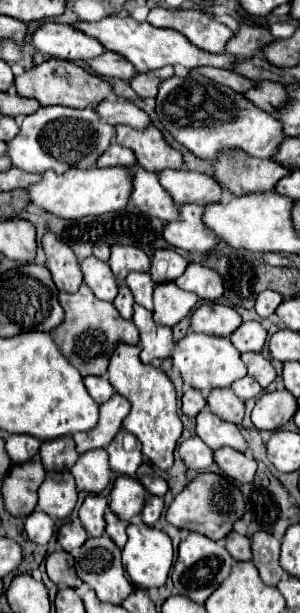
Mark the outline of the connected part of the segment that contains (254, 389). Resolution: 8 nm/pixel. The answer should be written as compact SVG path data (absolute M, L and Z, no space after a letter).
M244 376L244 378L240 378L240 380L236 380L234 384L232 384L232 390L238 394L238 398L240 400L250 400L250 398L254 398L254 396L258 396L260 392L262 392L262 388L260 388L260 384L252 378L252 376Z

